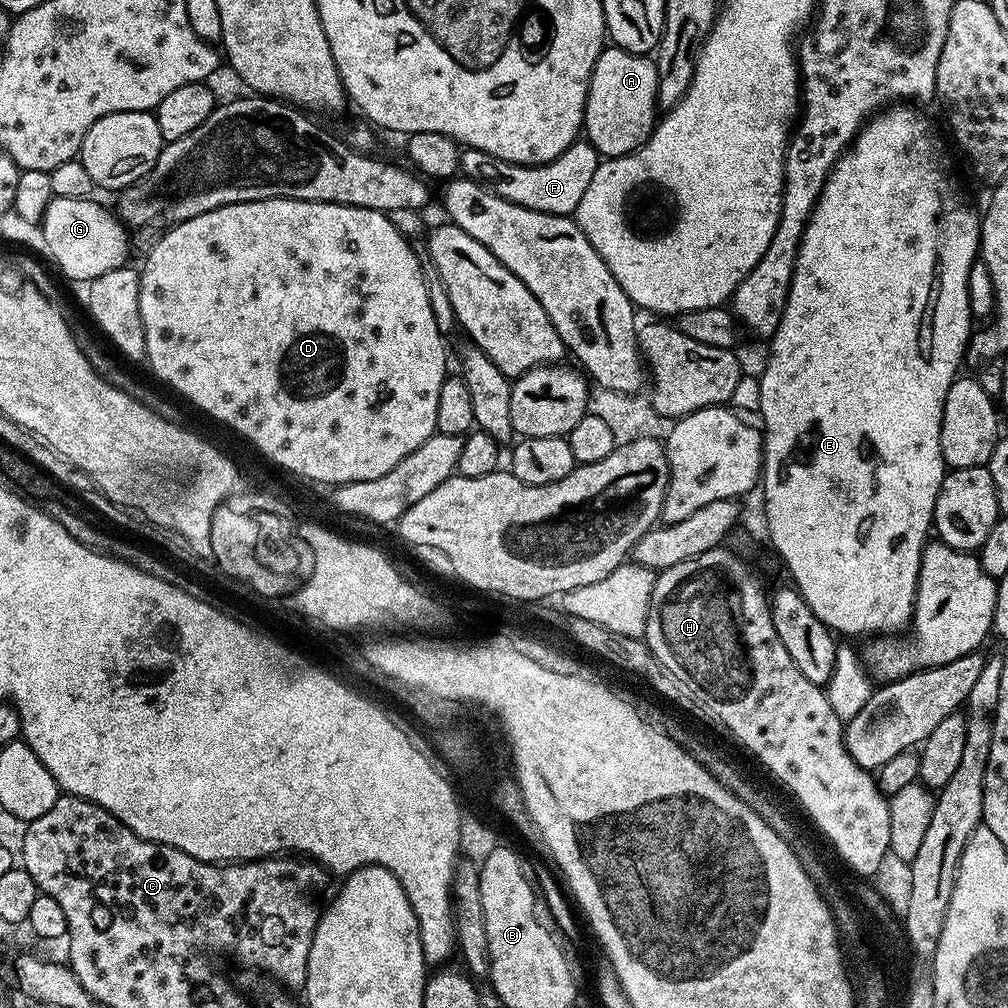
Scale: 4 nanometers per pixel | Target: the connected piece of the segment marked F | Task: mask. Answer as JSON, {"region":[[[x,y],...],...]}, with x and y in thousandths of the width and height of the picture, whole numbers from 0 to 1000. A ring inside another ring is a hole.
{"region":[[[572,137],[545,163],[511,163],[502,161],[490,153],[482,153],[482,149],[460,147],[456,153],[456,171],[463,178],[479,183],[494,196],[502,196],[502,200],[522,204],[522,208],[534,208],[538,212],[551,214],[567,214],[570,206],[578,200],[579,193],[586,187],[588,189],[596,158],[591,146],[579,137]]]}

